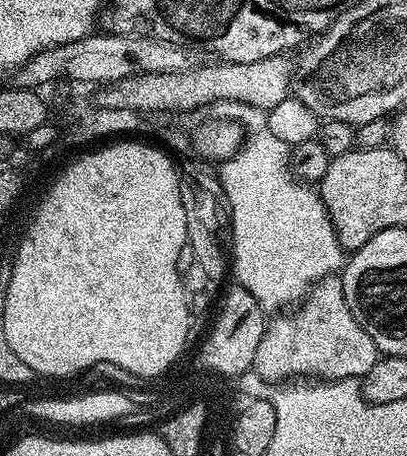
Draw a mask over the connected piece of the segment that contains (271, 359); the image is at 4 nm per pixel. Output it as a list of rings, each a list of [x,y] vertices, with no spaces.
[[[332,274],[323,280],[318,280],[311,285],[307,295],[294,311],[290,314],[276,315],[272,320],[275,321],[272,324],[270,321],[263,329],[261,346],[257,346],[253,365],[254,375],[259,375],[263,380],[279,380],[275,382],[283,382],[288,378],[353,380],[369,374],[369,370],[373,370],[373,366],[381,358],[380,350],[373,342],[373,338],[369,338],[369,334],[365,334],[357,318],[353,318],[353,310],[349,310],[345,302],[343,281],[338,275]]]

